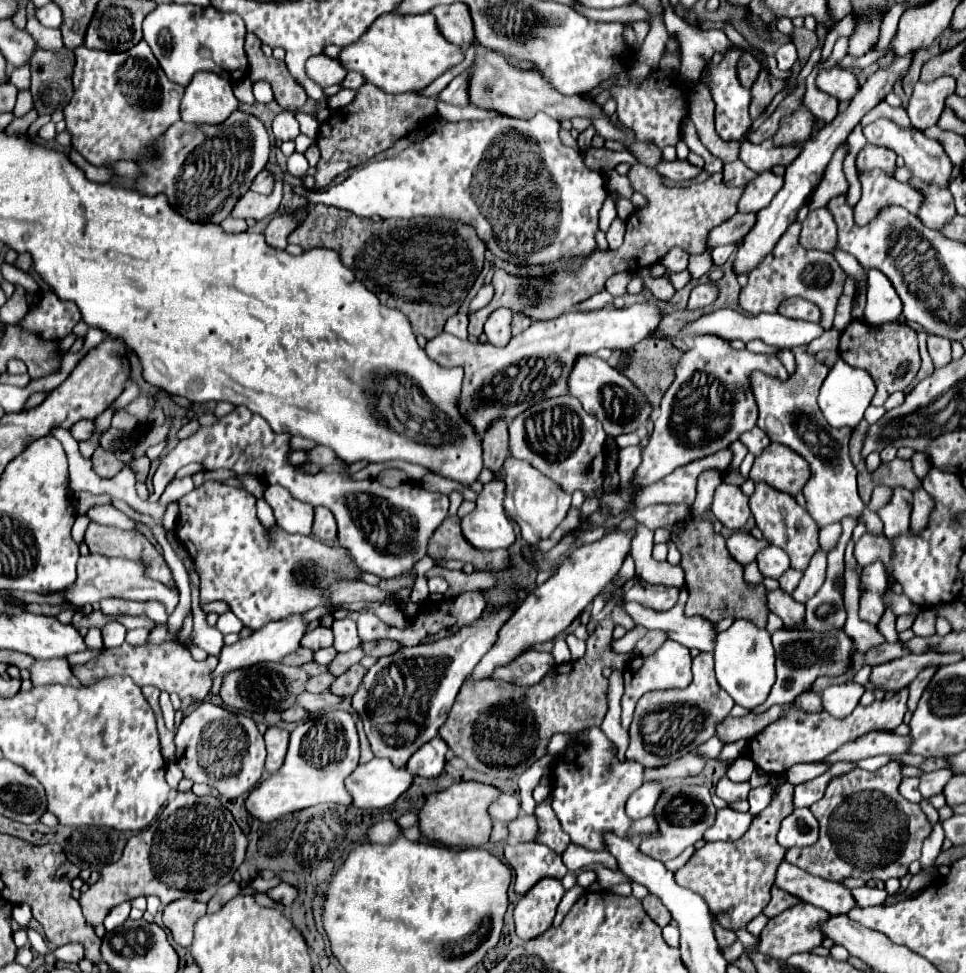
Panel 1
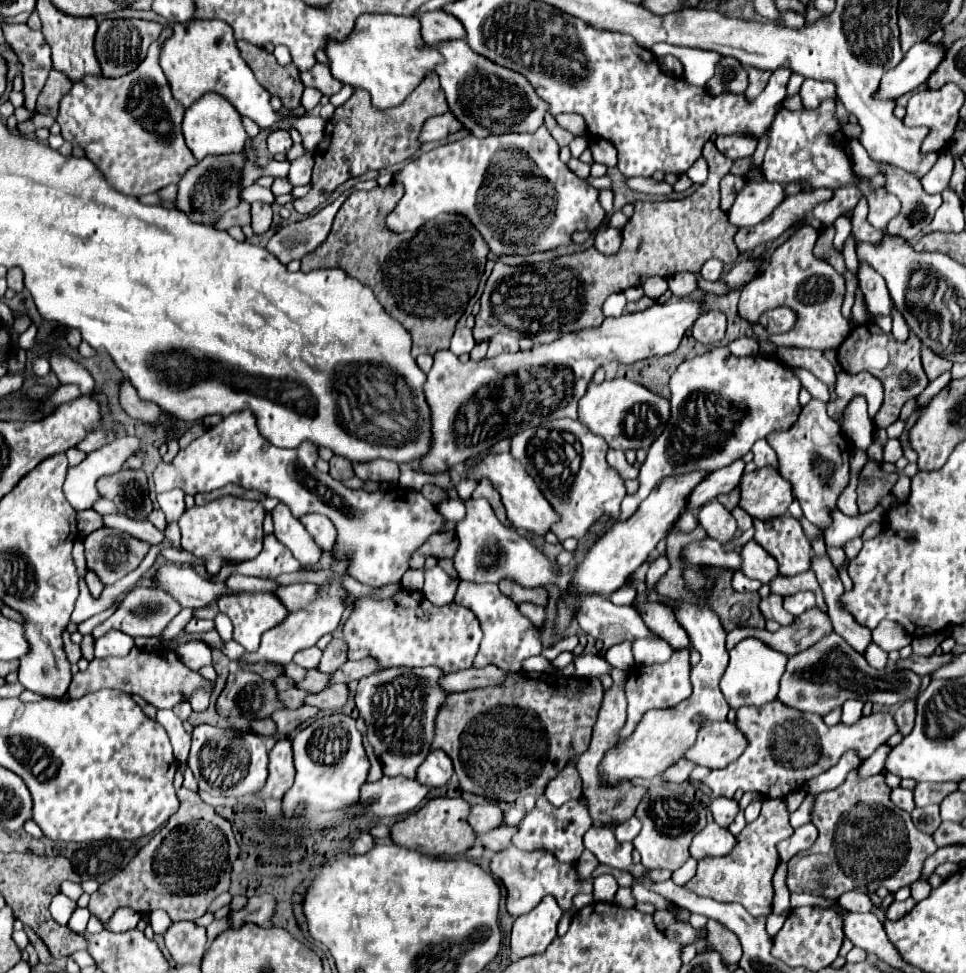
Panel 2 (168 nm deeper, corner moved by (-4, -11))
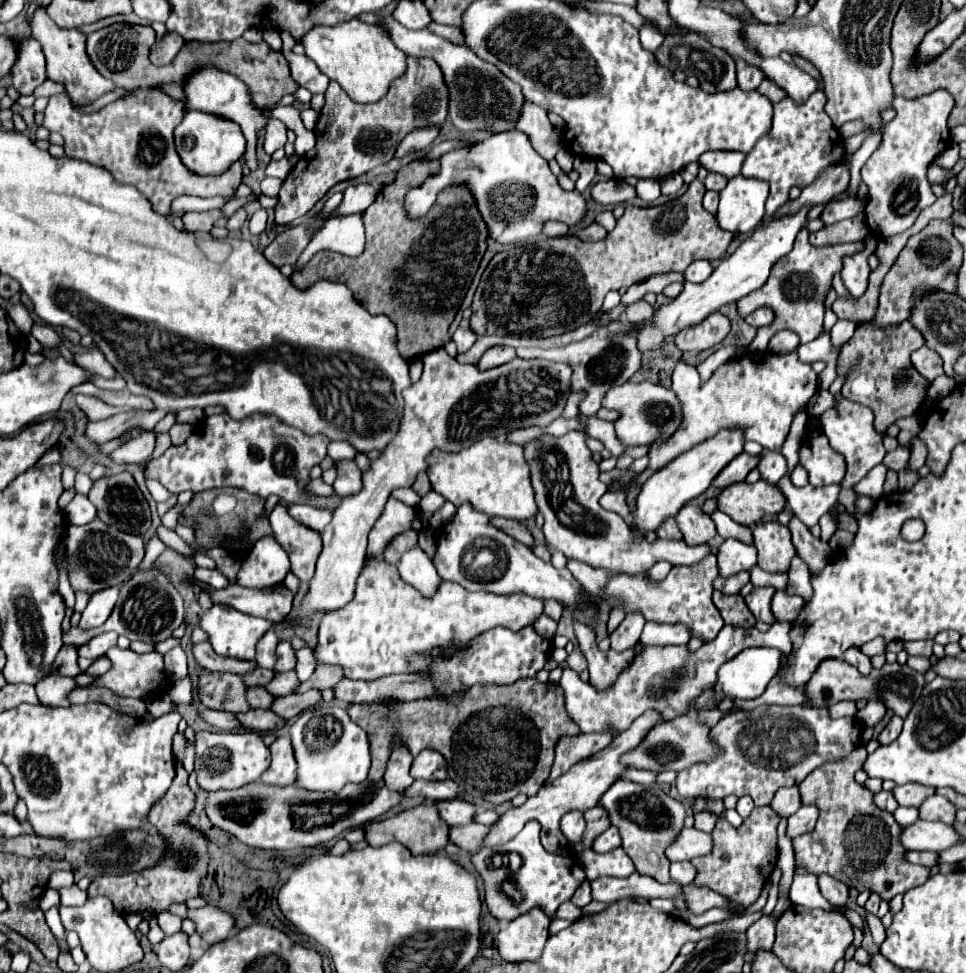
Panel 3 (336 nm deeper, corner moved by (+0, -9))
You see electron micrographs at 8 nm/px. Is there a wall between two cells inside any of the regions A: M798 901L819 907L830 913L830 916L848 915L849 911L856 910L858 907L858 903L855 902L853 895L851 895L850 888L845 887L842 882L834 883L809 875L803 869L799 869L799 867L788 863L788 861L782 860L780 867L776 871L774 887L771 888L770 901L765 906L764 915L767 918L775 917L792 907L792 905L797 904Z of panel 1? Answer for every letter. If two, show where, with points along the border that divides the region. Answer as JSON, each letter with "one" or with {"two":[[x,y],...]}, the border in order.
{"A":{"two":[[774,886],[780,887],[799,900]]}}

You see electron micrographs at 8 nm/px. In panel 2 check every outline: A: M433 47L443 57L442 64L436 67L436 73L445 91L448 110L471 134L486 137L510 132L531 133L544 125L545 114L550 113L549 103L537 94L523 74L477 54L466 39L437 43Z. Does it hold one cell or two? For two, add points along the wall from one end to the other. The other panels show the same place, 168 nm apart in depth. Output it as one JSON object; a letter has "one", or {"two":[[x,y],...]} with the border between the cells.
{"A":"one"}

